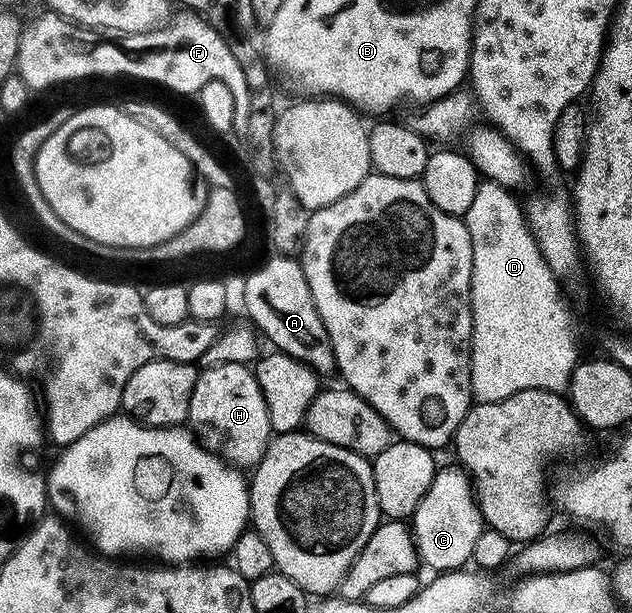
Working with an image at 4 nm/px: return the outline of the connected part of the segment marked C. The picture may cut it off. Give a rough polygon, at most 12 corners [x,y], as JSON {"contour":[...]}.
{"contour":[[442,466],[411,516],[417,558],[464,568],[483,529],[472,482]]}

